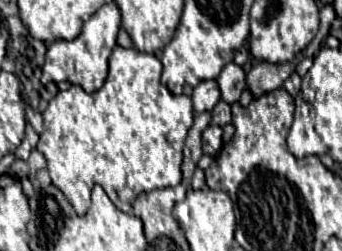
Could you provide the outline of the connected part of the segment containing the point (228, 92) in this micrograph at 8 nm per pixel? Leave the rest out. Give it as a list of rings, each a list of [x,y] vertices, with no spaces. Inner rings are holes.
[[[230,62],[228,66],[224,66],[224,70],[218,76],[218,84],[220,84],[220,92],[222,92],[222,100],[226,100],[228,104],[238,102],[242,90],[246,88],[246,72],[242,66]]]

